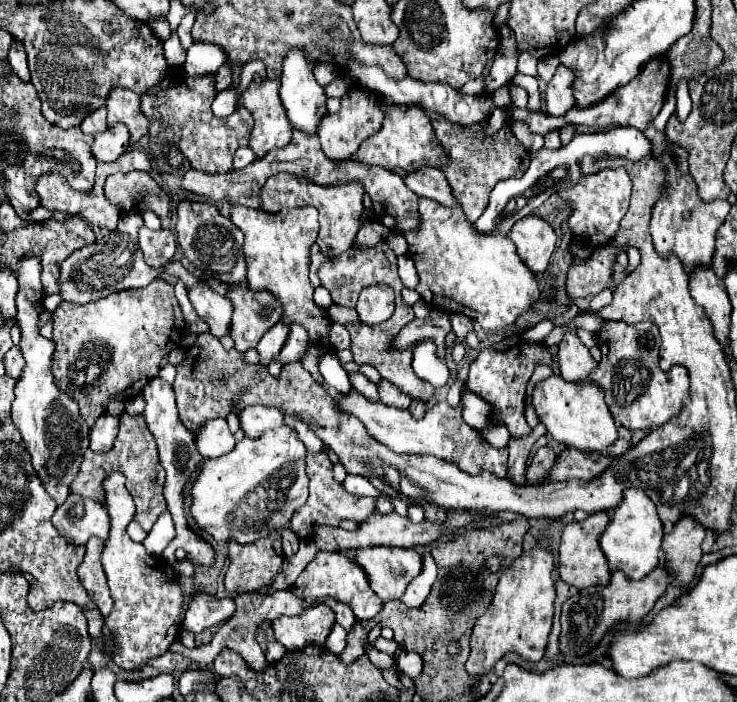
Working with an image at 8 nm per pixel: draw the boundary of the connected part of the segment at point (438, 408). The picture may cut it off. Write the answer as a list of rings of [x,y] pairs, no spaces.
[[[353,390],[351,394],[339,400],[339,408],[343,408],[343,412],[357,416],[365,424],[365,428],[371,432],[371,436],[375,436],[375,440],[387,444],[391,450],[399,454],[419,454],[419,456],[433,454],[441,460],[457,464],[467,474],[479,474],[485,468],[507,470],[507,454],[503,454],[505,458],[497,456],[497,462],[495,458],[487,458],[485,454],[487,446],[481,444],[479,434],[463,420],[461,408],[451,408],[447,402],[433,404],[427,410],[423,420],[415,420],[407,410],[391,408],[391,406],[385,406],[383,402],[371,402],[363,394]]]

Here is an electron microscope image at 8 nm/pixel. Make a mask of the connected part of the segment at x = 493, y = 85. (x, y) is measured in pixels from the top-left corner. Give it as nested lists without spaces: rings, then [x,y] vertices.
[[[499,48],[495,54],[495,62],[491,66],[491,74],[487,80],[473,80],[467,82],[465,86],[459,88],[459,94],[463,92],[467,94],[483,94],[483,92],[493,92],[499,86],[505,86],[515,74],[517,74],[517,50],[507,50],[507,48]]]

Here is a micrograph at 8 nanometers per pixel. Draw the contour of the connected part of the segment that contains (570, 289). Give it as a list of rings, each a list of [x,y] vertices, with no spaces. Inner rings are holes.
[[[609,244],[607,248],[599,248],[599,252],[593,252],[591,258],[575,262],[567,272],[567,294],[577,300],[595,296],[601,290],[611,288],[611,274],[616,257],[628,249],[628,246],[614,247]]]

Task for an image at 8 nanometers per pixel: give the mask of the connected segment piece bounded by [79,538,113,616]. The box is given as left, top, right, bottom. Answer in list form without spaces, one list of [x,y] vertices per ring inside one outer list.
[[[91,538],[87,542],[85,560],[79,566],[79,578],[81,578],[83,586],[85,586],[85,590],[89,592],[91,600],[97,604],[99,612],[103,616],[107,616],[111,612],[111,608],[113,608],[113,600],[111,600],[111,594],[109,594],[107,576],[103,572],[101,552],[103,552],[103,540]]]

